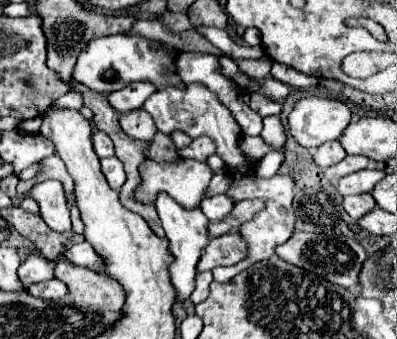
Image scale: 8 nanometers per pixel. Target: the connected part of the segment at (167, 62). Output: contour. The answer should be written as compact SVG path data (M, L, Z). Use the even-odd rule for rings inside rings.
M113 34L89 42L87 48L79 52L73 78L85 84L89 90L103 94L121 90L131 82L151 82L157 90L163 90L167 86L185 86L177 70L177 52L163 42L137 34Z

